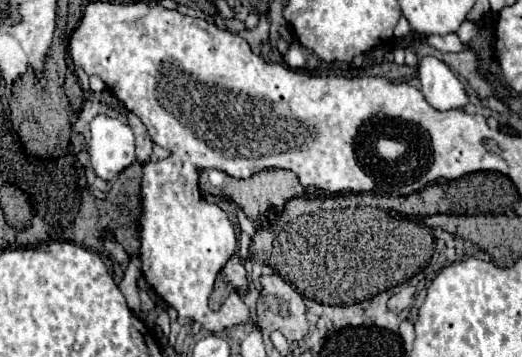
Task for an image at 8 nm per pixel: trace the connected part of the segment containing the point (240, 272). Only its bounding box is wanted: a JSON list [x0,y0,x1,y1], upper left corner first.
[223,255,247,291]

